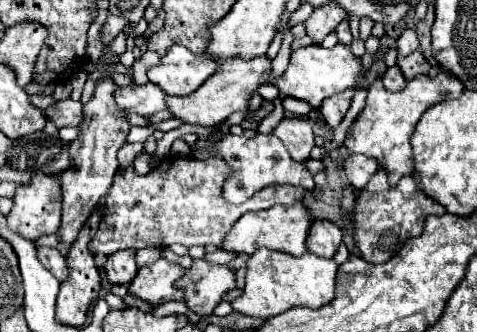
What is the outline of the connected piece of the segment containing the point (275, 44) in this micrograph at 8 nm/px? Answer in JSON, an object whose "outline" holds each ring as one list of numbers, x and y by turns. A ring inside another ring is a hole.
{"outline":[[289,21,286,24,286,26,284,28,282,28,282,30,280,30,280,32,277,32,272,43,270,44,270,47,266,53,266,55,269,58,275,58,276,55,278,54,280,48,281,48,281,43,282,43,282,38,283,35,287,32,291,30,291,26,289,25]]}

